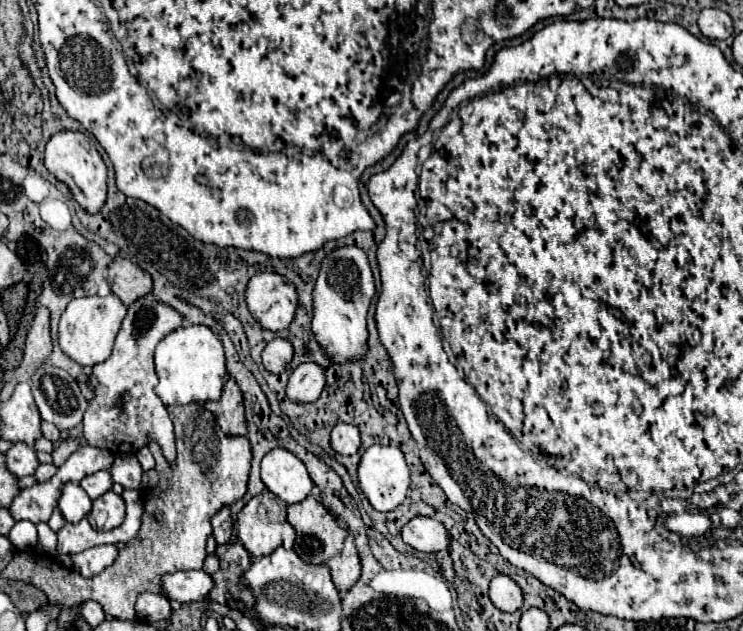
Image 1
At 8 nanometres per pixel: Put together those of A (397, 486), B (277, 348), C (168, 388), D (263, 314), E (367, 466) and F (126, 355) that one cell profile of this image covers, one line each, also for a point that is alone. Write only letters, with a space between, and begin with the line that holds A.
A E
B
C
D
F

